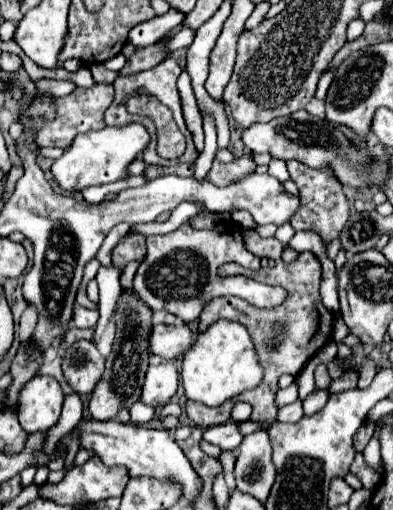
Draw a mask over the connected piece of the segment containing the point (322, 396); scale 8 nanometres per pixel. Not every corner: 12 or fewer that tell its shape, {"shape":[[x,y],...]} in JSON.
{"shape":[[316,390],[304,400],[304,416],[318,412],[328,400],[326,390]]}

